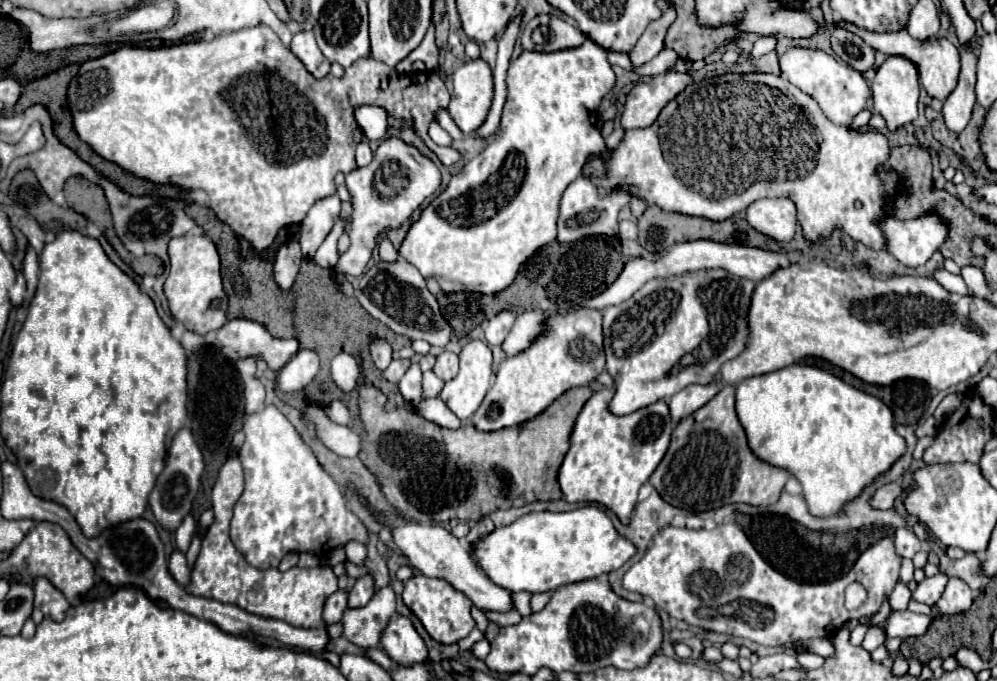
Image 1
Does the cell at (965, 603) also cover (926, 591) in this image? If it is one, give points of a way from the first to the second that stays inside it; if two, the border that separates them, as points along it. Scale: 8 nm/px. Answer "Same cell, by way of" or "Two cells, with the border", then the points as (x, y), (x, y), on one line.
Two cells, with the border (935, 606), (935, 604), (938, 602), (938, 599), (940, 599), (941, 594), (944, 592), (945, 586), (948, 584), (949, 578)

